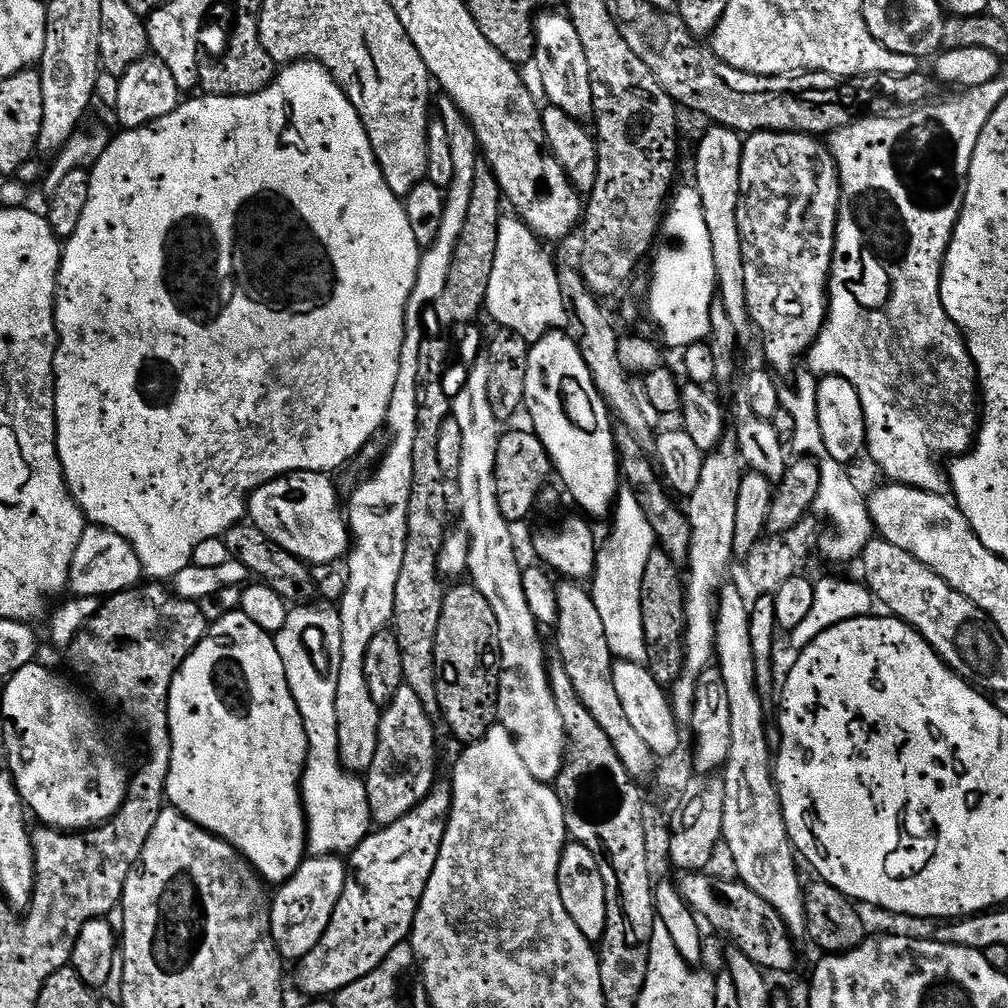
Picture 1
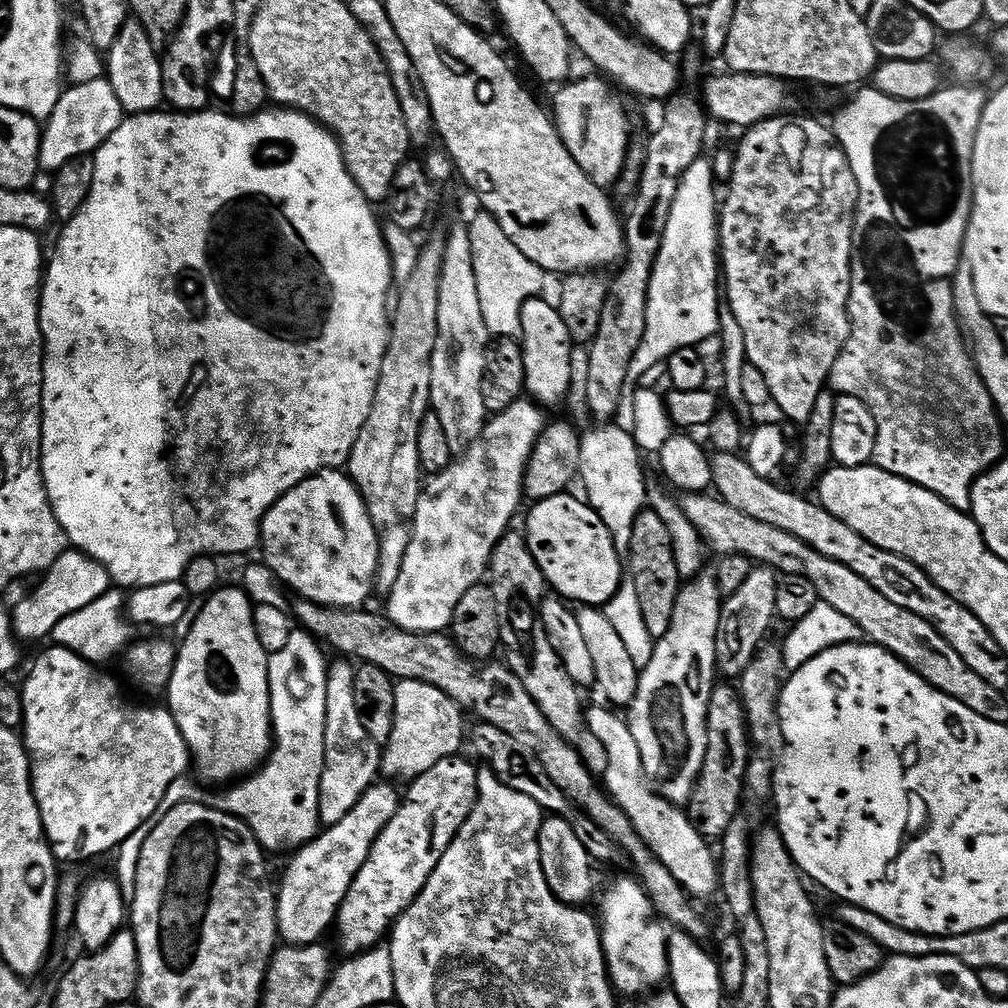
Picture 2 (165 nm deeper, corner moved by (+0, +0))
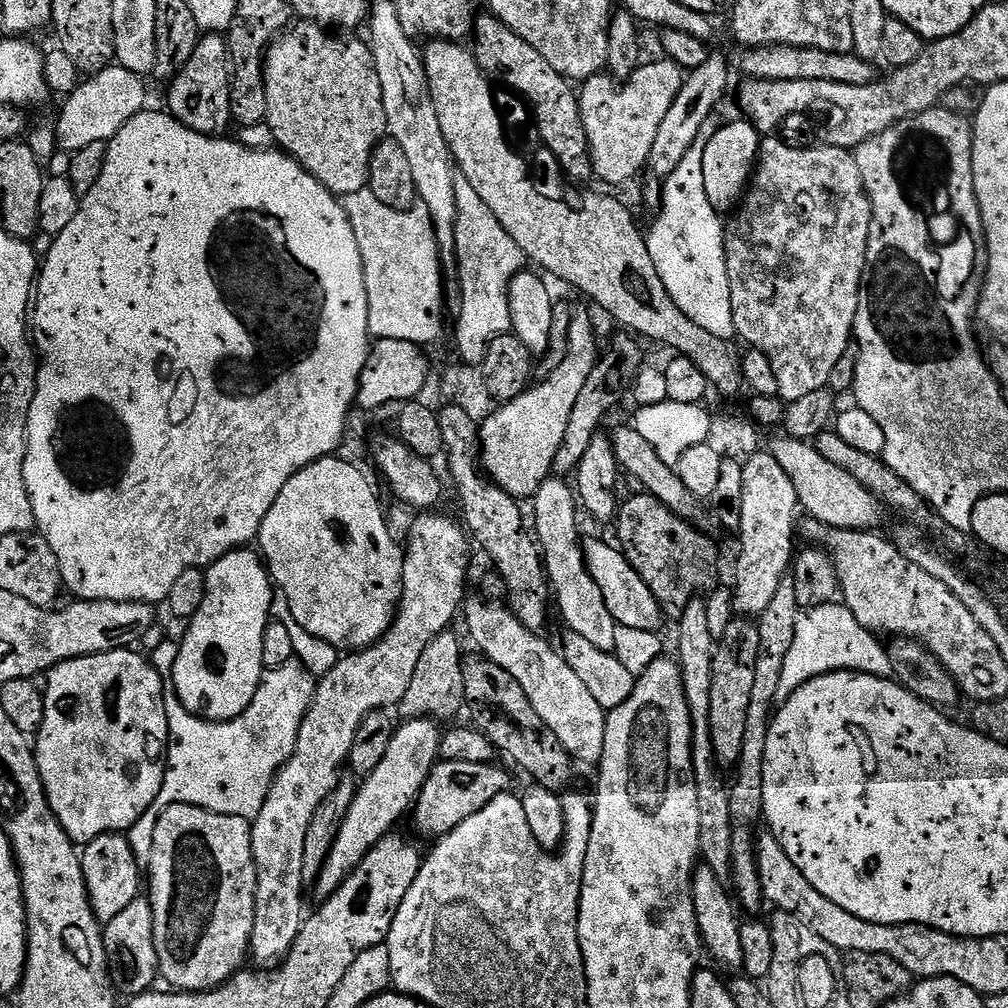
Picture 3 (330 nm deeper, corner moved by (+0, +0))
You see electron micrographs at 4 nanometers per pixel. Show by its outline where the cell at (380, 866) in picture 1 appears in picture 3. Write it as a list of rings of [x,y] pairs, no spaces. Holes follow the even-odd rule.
[[[443,761],[437,763],[431,774],[426,778],[425,785],[422,786],[421,792],[414,805],[414,815],[416,814],[416,828],[424,836],[436,836],[443,838],[449,832],[453,832],[466,818],[478,814],[482,809],[495,798],[503,796],[509,791],[512,780],[508,777],[508,772],[504,768],[495,768],[495,763],[474,765],[472,762]]]

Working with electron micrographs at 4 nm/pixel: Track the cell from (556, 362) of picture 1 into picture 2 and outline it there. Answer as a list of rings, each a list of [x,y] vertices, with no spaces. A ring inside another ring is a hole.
[[[544,298],[528,300],[522,308],[522,347],[526,362],[527,395],[542,406],[560,404],[572,388],[572,348],[574,341],[559,307],[547,304]]]

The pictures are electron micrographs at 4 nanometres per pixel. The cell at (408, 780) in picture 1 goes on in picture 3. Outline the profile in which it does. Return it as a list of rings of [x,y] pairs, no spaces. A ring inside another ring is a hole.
[[[455,631],[443,632],[426,650],[422,650],[422,658],[418,662],[418,670],[414,670],[414,678],[400,699],[398,712],[409,720],[431,718],[436,722],[448,720],[460,712],[460,707],[465,707],[464,699],[464,665],[466,656],[460,653],[460,640],[455,636]]]

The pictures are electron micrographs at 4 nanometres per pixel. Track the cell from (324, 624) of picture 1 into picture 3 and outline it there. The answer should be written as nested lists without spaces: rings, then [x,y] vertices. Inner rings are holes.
[[[174,639],[160,643],[153,652],[150,652],[151,662],[164,680],[163,705],[166,706],[168,723],[168,751],[164,781],[158,798],[149,806],[146,814],[142,814],[142,818],[138,818],[138,822],[134,822],[134,826],[126,833],[136,860],[142,866],[147,866],[150,862],[150,854],[154,846],[154,826],[165,808],[169,808],[172,804],[193,804],[223,816],[237,816],[246,818],[250,822],[255,820],[270,794],[270,788],[276,780],[276,775],[280,773],[280,768],[294,754],[300,727],[316,693],[317,681],[304,669],[304,665],[299,660],[293,658],[290,662],[286,662],[286,666],[269,668],[265,671],[264,678],[254,694],[254,702],[250,702],[248,709],[238,718],[223,722],[204,720],[200,716],[190,714],[190,710],[182,706],[177,688],[172,681],[173,666],[177,661],[179,649],[180,645]]]

